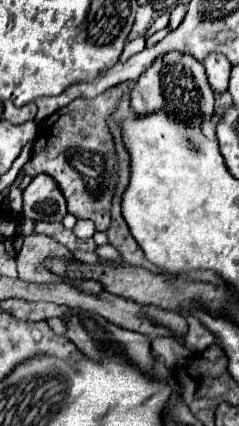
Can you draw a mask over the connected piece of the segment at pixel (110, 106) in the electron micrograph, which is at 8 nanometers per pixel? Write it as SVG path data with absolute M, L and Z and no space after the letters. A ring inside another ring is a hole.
M123 82L93 100L77 98L65 108L39 124L39 134L33 146L33 156L25 164L25 174L49 174L67 198L67 208L75 218L89 218L97 230L109 228L109 206L119 182L119 164L115 142L109 132L113 112L119 108L121 96L127 94L135 82Z

